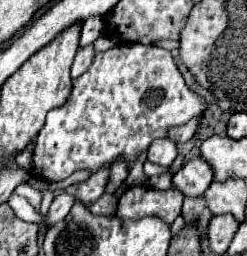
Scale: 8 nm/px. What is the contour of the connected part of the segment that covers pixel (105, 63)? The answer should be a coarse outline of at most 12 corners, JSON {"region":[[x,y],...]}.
{"region":[[170,51],[96,53],[48,113],[34,173],[132,169],[206,101]]}

